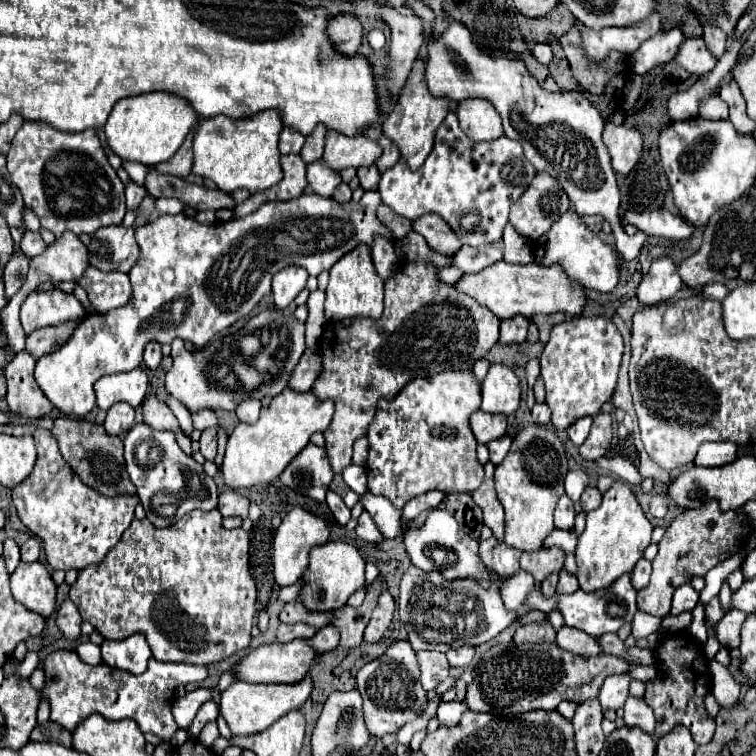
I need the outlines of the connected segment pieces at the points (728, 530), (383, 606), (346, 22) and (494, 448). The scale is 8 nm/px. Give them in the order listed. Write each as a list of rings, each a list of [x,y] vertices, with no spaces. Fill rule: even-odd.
[[[715,501],[705,503],[699,509],[683,511],[667,529],[659,541],[659,555],[653,561],[651,583],[637,593],[637,607],[641,613],[669,613],[673,591],[687,581],[687,575],[705,575],[719,561],[739,553],[751,533],[751,521],[743,509],[723,513]]]
[[[385,591],[379,597],[379,603],[377,603],[377,607],[371,615],[371,621],[365,629],[365,641],[367,643],[377,643],[385,635],[385,631],[389,629],[389,625],[393,621],[393,611],[395,611],[395,599],[391,597],[391,593]]]
[[[339,13],[331,17],[327,33],[331,43],[347,55],[355,55],[363,41],[363,25],[353,13]]]
[[[505,435],[505,437],[501,437],[501,439],[495,439],[495,441],[487,443],[487,447],[489,447],[489,459],[491,459],[491,463],[499,465],[499,463],[505,459],[505,455],[509,453],[511,437]]]

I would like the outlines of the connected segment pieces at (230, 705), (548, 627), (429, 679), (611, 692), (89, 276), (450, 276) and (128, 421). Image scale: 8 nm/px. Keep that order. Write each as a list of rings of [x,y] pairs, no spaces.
[[[307,675],[299,683],[291,685],[253,685],[245,681],[233,681],[229,689],[221,695],[219,709],[221,715],[225,717],[229,729],[233,735],[251,735],[251,733],[261,733],[267,729],[273,721],[283,717],[289,711],[297,711],[303,707],[303,703],[311,697],[313,693],[313,679]]]
[[[549,621],[537,625],[537,623],[531,623],[531,625],[521,625],[517,631],[515,631],[515,637],[513,637],[513,643],[515,645],[521,645],[521,643],[555,643],[555,629]]]
[[[419,651],[417,653],[419,667],[421,667],[421,683],[427,691],[435,691],[437,685],[449,677],[449,661],[445,653],[439,651]]]
[[[613,675],[605,679],[599,691],[599,703],[603,711],[607,709],[617,711],[625,705],[625,699],[629,697],[629,681],[631,681],[629,675]]]
[[[87,267],[79,285],[87,291],[91,305],[99,313],[107,313],[109,309],[117,309],[125,305],[131,297],[129,277],[125,273],[103,273],[95,267]]]
[[[443,267],[443,269],[437,269],[437,279],[443,281],[445,285],[453,285],[463,273],[455,267]]]
[[[117,403],[107,411],[107,419],[103,423],[107,433],[123,435],[135,425],[135,409],[125,403]]]

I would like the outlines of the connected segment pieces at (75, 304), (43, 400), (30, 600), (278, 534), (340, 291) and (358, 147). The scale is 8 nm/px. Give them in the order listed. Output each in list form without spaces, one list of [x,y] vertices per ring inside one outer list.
[[[57,289],[29,293],[29,297],[21,305],[21,325],[25,335],[41,327],[79,321],[87,315],[89,311],[71,293]]]
[[[27,351],[17,353],[5,367],[7,409],[29,421],[37,421],[53,411],[51,401],[43,395],[43,391],[35,383],[33,369],[35,369],[35,357],[29,355]]]
[[[21,561],[11,575],[11,591],[13,597],[33,613],[49,617],[55,611],[57,585],[41,561]]]
[[[293,507],[287,517],[281,521],[279,529],[275,531],[275,541],[273,541],[273,575],[279,587],[285,585],[293,585],[297,583],[307,565],[309,565],[309,553],[313,547],[323,545],[329,541],[329,525],[325,519],[321,519],[319,515],[313,515],[309,511],[305,511],[303,507]]]
[[[361,243],[345,257],[341,257],[329,271],[329,285],[325,291],[325,315],[327,321],[343,321],[347,317],[381,317],[383,311],[383,281],[375,273],[369,245]]]
[[[329,131],[325,137],[325,151],[321,161],[329,169],[339,173],[347,167],[357,169],[363,165],[373,165],[373,161],[379,155],[381,155],[381,147],[365,135],[345,137],[337,131]]]

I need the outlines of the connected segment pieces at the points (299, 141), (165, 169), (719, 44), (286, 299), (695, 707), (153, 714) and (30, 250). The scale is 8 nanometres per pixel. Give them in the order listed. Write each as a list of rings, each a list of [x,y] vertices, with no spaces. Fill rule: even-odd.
[[[283,129],[281,137],[279,137],[279,151],[281,151],[281,155],[299,153],[303,143],[305,143],[305,137],[301,133],[291,131],[291,129]]]
[[[193,131],[187,135],[179,151],[165,163],[157,165],[155,171],[159,175],[177,175],[177,177],[187,177],[193,165]]]
[[[703,23],[703,41],[715,59],[721,59],[727,51],[727,37],[719,27],[709,27]]]
[[[285,267],[273,277],[273,299],[277,309],[285,309],[301,289],[305,289],[307,271],[303,267]]]
[[[669,635],[661,637],[659,647],[655,649],[657,655],[657,667],[661,669],[661,679],[655,683],[647,683],[645,691],[645,703],[653,709],[657,719],[655,735],[663,737],[667,735],[675,725],[685,725],[697,747],[707,745],[713,739],[715,733],[715,721],[707,715],[703,707],[703,697],[709,693],[711,677],[707,675],[707,661],[697,645],[691,645],[689,639],[681,635]],[[685,641],[685,643],[683,643]]]
[[[59,649],[49,653],[41,667],[45,671],[45,685],[39,691],[39,699],[49,701],[53,723],[75,731],[75,727],[91,713],[101,713],[105,719],[131,717],[137,721],[143,733],[151,731],[163,743],[169,741],[179,729],[171,713],[175,687],[191,681],[203,681],[203,677],[207,677],[207,667],[187,663],[163,663],[157,659],[149,661],[149,667],[143,675],[131,675],[105,663],[87,665],[75,649]],[[117,673],[121,675],[119,681],[115,681]],[[115,685],[119,685],[119,689],[115,689]]]
[[[27,231],[27,233],[23,235],[23,239],[21,239],[21,251],[23,251],[25,255],[37,257],[37,255],[41,255],[45,249],[47,249],[47,245],[45,245],[45,241],[41,239],[41,235],[37,235],[37,233],[33,233],[33,231]]]

